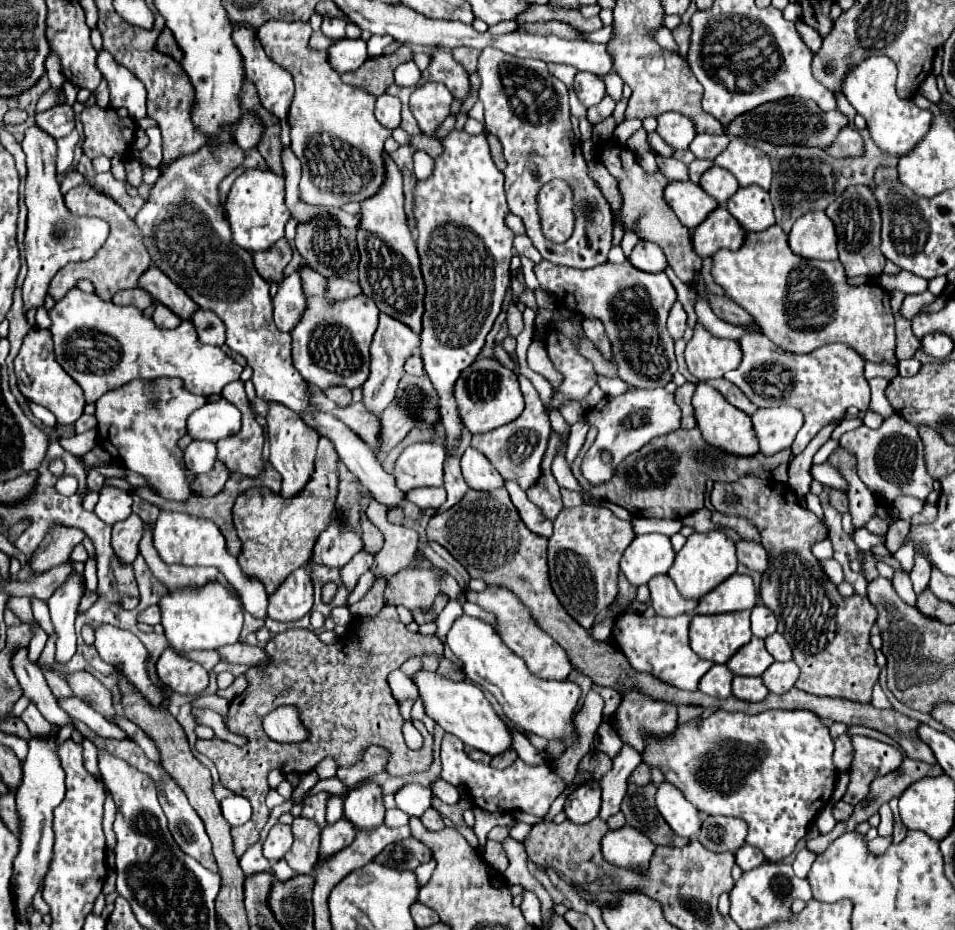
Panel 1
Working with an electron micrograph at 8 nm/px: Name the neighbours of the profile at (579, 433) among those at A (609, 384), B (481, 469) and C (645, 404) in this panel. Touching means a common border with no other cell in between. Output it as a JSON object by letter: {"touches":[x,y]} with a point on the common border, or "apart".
{"A":"apart","B":"apart","C":{"touches":[588,420]}}

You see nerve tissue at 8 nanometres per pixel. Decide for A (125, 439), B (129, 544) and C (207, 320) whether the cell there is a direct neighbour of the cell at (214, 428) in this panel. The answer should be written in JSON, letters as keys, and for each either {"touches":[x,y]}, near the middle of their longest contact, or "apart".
{"A":{"touches":[190,414]},"B":"apart","C":"apart"}

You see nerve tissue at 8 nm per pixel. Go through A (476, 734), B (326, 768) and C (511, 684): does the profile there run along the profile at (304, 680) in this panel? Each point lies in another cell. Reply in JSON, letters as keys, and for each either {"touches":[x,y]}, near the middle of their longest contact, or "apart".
{"A":{"touches":[450,677]},"B":{"touches":[325,757]},"C":{"touches":[463,671]}}

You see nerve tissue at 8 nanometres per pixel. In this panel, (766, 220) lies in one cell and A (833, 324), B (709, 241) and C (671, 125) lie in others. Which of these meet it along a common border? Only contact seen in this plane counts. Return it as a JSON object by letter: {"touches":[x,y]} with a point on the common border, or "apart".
{"A":{"touches":[762,230]},"B":{"touches":[735,218]},"C":"apart"}

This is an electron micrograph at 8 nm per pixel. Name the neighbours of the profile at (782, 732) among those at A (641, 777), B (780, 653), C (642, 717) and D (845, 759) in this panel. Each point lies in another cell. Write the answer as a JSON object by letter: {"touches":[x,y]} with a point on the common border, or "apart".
{"A":{"touches":[648,764]},"B":"apart","C":{"touches":[658,738]},"D":{"touches":[832,757]}}

